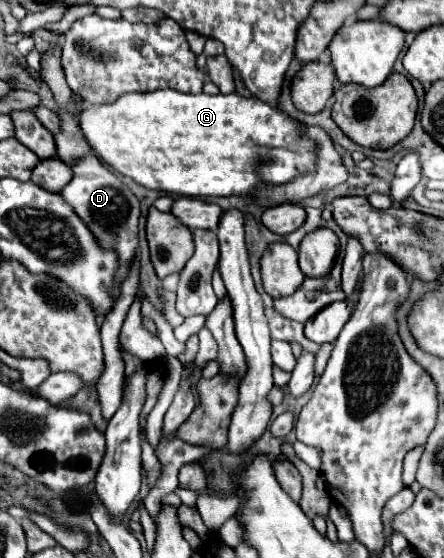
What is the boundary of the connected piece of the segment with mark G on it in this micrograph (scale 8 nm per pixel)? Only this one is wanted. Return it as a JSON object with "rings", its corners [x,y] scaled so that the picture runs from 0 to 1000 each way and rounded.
{"rings":[[[356,159],[342,167],[288,167],[275,170],[275,177],[261,177],[257,185],[243,188],[198,188],[180,199],[180,228],[207,263],[207,271],[221,278],[221,285],[230,285],[239,296],[248,296],[257,306],[302,321],[311,332],[329,335],[329,339],[351,339],[351,342],[369,342],[369,346],[396,346],[396,349],[419,349],[419,353],[518,353],[518,349],[559,349],[572,342],[577,332],[586,328],[608,328],[608,332],[631,332],[631,328],[649,328],[662,317],[680,314],[685,306],[694,306],[698,299],[707,299],[707,256],[694,253],[689,246],[676,249],[676,228],[671,217],[653,213],[640,199],[608,192],[604,185],[577,177],[577,174],[545,174],[532,167],[518,170],[428,170],[428,167],[405,167],[392,159]]]}

